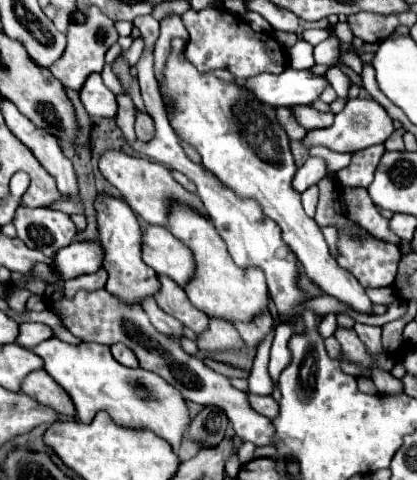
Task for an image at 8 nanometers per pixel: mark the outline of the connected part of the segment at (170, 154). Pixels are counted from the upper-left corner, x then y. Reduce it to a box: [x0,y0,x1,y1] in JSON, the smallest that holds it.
[127,17,305,315]

